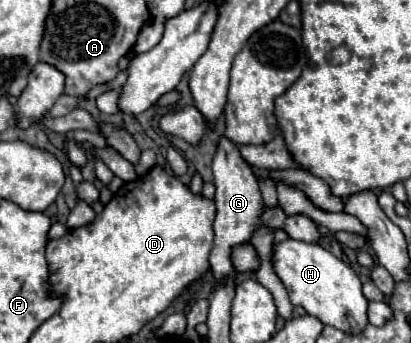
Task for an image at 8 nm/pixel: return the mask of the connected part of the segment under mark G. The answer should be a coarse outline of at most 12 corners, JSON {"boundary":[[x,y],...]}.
{"boundary":[[220,137],[216,185],[216,279],[234,275],[230,249],[254,235],[262,195],[238,145]]}

